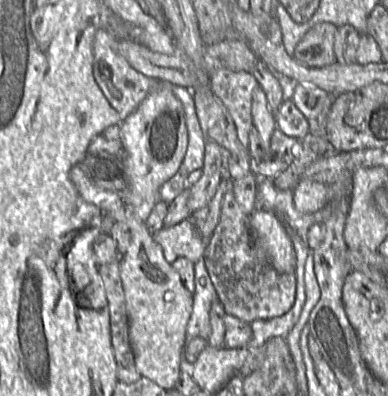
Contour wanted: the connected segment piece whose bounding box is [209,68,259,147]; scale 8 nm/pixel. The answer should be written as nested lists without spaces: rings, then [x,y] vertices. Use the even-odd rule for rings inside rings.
[[[226,68],[211,73],[209,84],[211,91],[229,111],[239,141],[248,147],[249,132],[254,128],[252,119],[252,94],[259,84],[248,71],[232,71]]]

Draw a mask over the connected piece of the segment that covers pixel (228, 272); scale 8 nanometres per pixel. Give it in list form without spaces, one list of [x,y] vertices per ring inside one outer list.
[[[228,188],[223,196],[218,223],[202,260],[226,315],[252,323],[281,316],[293,307],[297,290],[296,273],[278,272],[264,260],[262,250],[251,234],[249,217],[236,203],[232,188]]]

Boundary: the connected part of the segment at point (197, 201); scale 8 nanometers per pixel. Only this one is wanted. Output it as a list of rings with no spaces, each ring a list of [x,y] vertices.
[[[207,141],[200,179],[189,190],[187,206],[191,213],[201,209],[216,193],[224,176],[228,151],[214,141]]]

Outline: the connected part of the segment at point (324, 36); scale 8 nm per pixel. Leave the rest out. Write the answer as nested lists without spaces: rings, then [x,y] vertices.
[[[320,22],[311,27],[295,48],[294,58],[296,61],[316,68],[335,63],[336,31],[337,27],[330,22]]]

